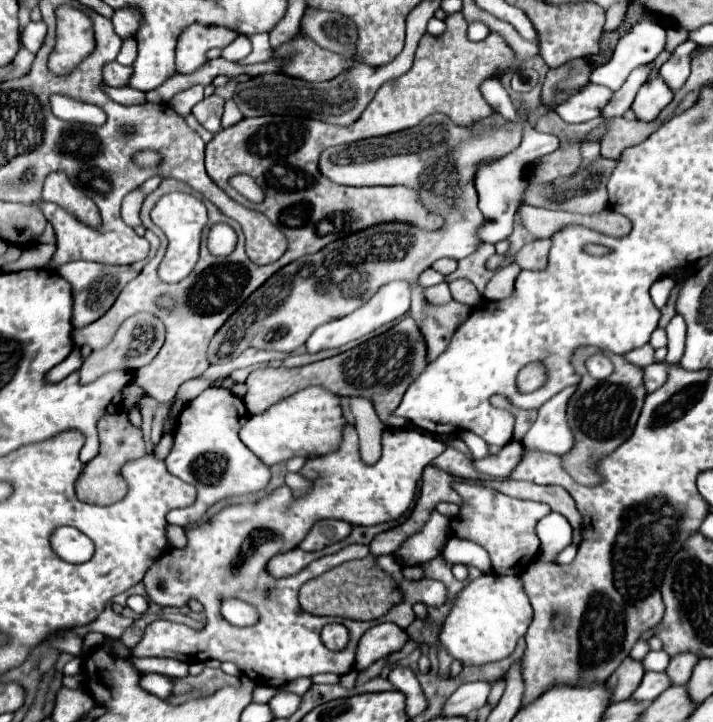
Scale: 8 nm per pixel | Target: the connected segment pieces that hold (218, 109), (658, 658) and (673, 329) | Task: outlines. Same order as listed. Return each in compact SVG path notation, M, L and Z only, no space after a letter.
M212 94L212 96L204 98L200 104L196 104L196 108L192 108L192 114L198 118L198 122L206 130L216 134L220 130L222 108L224 108L224 100L218 94Z
M660 650L660 652L650 652L646 656L646 668L648 670L656 670L656 672L664 672L668 668L668 662L670 662L670 656Z
M676 314L670 324L666 326L668 334L668 354L666 362L668 364L680 364L680 356L684 354L684 342L686 342L686 324L680 314Z

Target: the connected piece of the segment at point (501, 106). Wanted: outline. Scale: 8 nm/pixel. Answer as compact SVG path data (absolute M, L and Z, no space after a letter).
M500 78L485 80L480 86L480 91L488 104L508 121L518 122L518 114L515 107L502 85Z

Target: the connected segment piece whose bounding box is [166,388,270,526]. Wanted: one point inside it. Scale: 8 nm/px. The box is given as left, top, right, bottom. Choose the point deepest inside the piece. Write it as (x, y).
(207, 452)

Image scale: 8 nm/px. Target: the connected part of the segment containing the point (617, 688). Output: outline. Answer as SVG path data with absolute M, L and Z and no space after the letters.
M630 656L616 668L616 672L608 678L608 686L612 688L612 702L628 700L632 692L640 686L640 680L644 676L642 660L632 660Z

